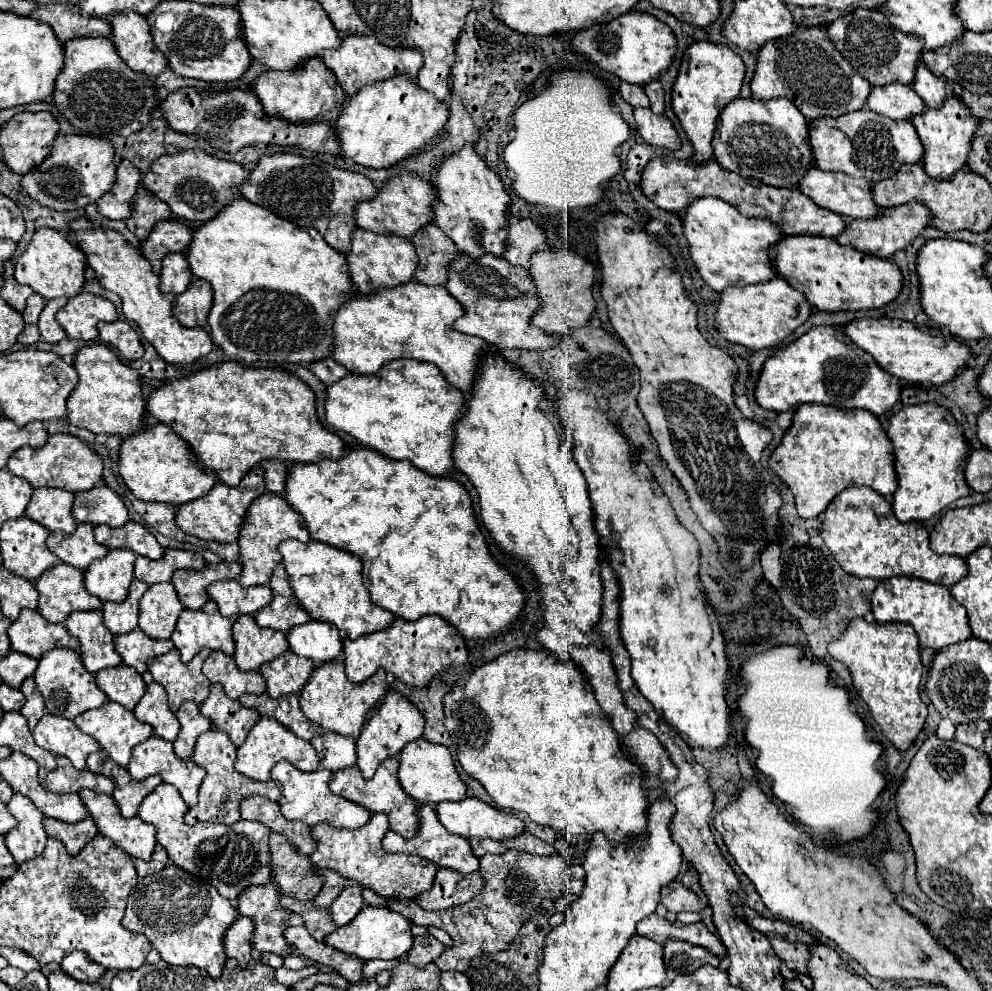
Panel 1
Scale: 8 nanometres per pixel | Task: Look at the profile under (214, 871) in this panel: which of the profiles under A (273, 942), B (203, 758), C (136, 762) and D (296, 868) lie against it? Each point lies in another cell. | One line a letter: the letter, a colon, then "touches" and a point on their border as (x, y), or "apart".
A: touches (252, 885)
B: touches (206, 820)
C: touches (177, 791)
D: touches (269, 857)

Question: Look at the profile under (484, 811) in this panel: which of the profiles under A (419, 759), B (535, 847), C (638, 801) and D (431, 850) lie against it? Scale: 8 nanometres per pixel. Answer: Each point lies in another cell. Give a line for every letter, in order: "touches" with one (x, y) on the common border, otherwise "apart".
A: touches (451, 800)
B: touches (515, 836)
C: touches (507, 810)
D: touches (445, 827)

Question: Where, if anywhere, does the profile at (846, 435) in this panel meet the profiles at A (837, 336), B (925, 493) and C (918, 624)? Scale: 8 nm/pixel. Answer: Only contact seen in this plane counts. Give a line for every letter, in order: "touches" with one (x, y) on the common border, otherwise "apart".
A: touches (838, 407)
B: touches (893, 460)
C: apart

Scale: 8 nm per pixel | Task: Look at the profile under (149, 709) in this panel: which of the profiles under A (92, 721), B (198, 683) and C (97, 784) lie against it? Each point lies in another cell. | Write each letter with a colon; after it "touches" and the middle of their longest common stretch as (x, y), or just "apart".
A: touches (143, 721)
B: touches (166, 695)
C: apart

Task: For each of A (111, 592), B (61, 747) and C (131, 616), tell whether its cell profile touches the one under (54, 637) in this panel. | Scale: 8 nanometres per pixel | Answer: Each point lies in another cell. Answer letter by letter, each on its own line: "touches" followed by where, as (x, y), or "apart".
A: apart
B: apart
C: apart

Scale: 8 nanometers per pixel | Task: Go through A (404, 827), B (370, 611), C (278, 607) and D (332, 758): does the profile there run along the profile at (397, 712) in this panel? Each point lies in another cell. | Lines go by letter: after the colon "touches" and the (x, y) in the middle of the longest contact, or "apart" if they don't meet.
A: touches (375, 770)
B: apart
C: apart
D: touches (355, 752)

